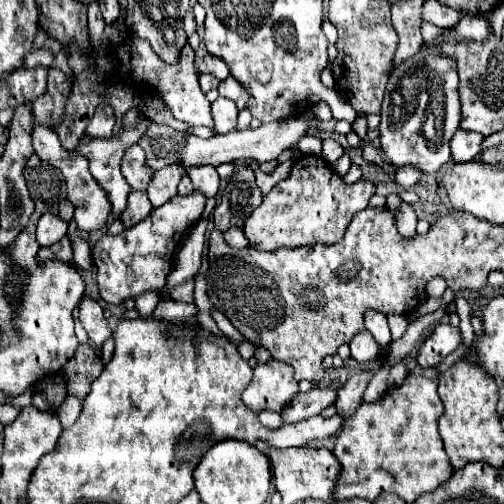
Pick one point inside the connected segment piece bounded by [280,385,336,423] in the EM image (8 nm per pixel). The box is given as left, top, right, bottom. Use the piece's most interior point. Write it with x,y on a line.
305,405

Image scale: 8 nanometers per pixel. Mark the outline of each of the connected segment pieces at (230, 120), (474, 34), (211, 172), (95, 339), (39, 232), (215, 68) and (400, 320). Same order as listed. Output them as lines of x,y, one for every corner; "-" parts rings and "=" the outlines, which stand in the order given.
216,99
212,103
212,117
214,117
214,131
216,133
228,133
236,127
236,115
238,107
230,99
=
464,15
444,41
482,41
488,35
488,21
480,15
=
194,167
188,171
188,177
192,179
196,191
202,191
206,197
216,197
220,189
220,175
214,167
=
90,297
82,299
82,303
80,303
80,317
78,319
84,325
88,337
92,339
92,343
96,347
100,347
112,335
100,303
94,301
94,299
90,299
=
44,213
38,221
38,227
36,227
36,241
42,245
42,247
50,247
54,243
58,243
68,231
68,225
52,215
52,213
=
204,55
204,57
198,61
198,71
200,71
200,73
210,73
210,75
214,75
214,77
220,79
220,81
224,81
226,77
230,77
228,65
226,65
222,59
214,57
214,55
=
388,315
388,325
390,325
390,331
392,331
392,339
400,339
408,327
408,321
404,315

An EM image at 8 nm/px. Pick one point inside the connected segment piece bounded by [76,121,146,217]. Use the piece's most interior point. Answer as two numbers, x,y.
104,155

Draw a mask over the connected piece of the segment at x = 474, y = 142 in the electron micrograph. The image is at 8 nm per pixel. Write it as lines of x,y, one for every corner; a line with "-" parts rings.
458,129
450,141
452,147
452,157
458,163
468,163
474,159
474,155
480,151
480,143
482,143
484,135
478,135
474,131
464,131

